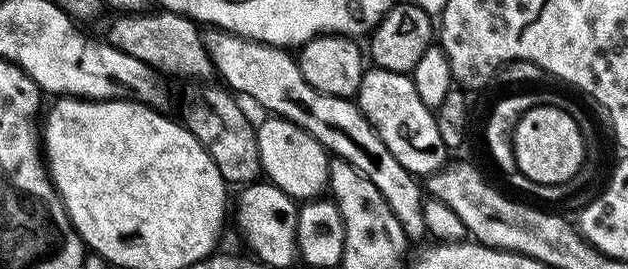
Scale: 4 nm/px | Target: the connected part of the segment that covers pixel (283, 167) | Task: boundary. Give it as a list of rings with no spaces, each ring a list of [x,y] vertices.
[[[265,119],[269,120],[256,125],[264,175],[275,187],[282,188],[298,202],[308,202],[320,197],[326,191],[329,182],[330,153],[326,152],[324,146],[314,136],[307,134],[290,120]]]

